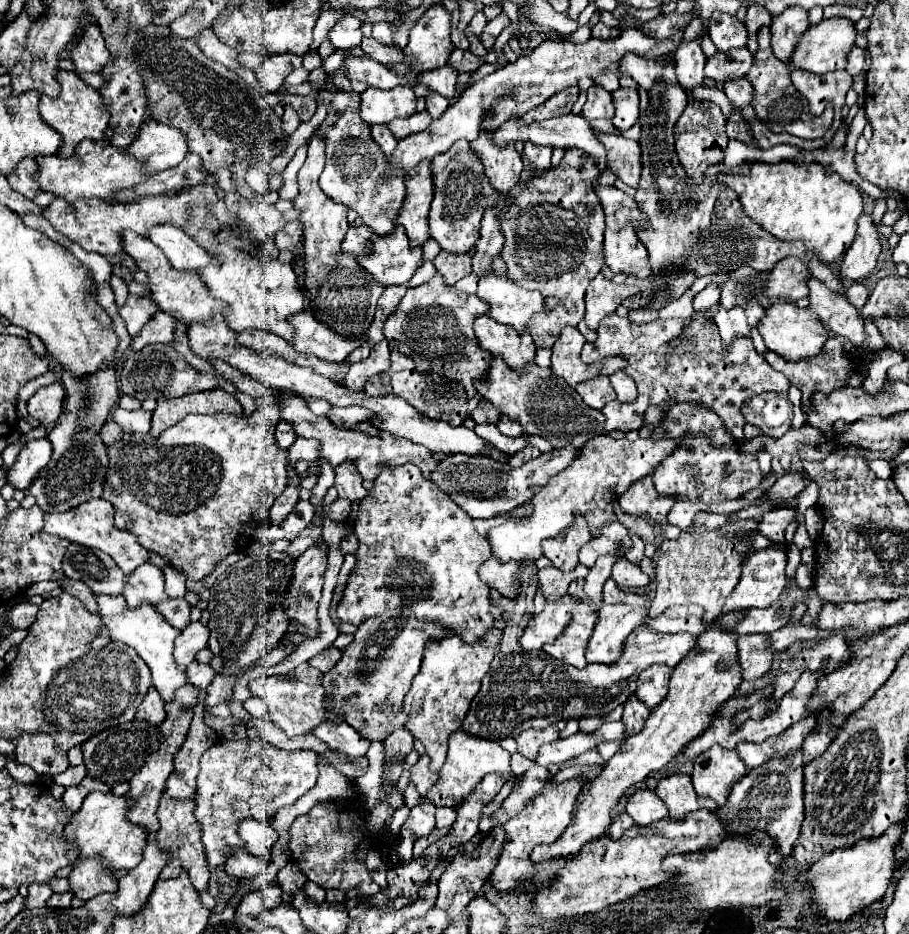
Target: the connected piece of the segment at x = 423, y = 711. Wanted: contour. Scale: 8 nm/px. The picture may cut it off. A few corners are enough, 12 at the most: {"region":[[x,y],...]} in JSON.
{"region":[[502,633],[434,641],[404,697],[438,773]]}

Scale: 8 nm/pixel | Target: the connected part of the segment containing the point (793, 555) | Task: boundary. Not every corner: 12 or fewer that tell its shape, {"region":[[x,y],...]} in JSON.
{"region":[[792,543],[786,575],[792,577],[800,565],[800,549]]}

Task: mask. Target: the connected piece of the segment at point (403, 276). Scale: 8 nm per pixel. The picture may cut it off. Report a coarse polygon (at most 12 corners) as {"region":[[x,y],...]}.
{"region":[[350,225],[342,251],[380,285],[402,285],[422,265],[400,225],[376,235]]}

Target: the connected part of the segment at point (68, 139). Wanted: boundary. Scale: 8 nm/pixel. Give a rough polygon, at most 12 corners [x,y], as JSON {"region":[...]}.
{"region":[[58,71],[60,95],[40,115],[62,135],[58,155],[104,139],[108,109],[74,71]]}

